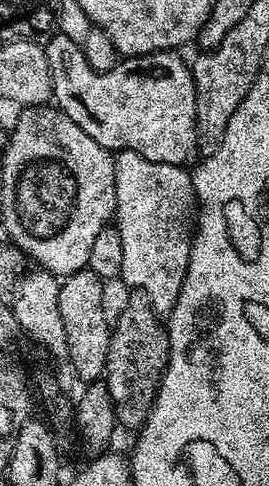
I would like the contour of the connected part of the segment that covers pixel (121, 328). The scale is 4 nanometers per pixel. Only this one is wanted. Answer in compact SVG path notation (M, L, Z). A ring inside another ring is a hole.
M133 290L127 303L127 308L119 316L117 322L112 323L109 331L109 351L107 352L107 364L103 381L110 390L111 400L114 404L114 416L116 421L126 426L130 432L136 431L147 420L149 409L153 407L153 401L157 390L161 387L161 378L165 375L165 369L169 363L169 331L162 315L155 312L151 300L142 290Z

